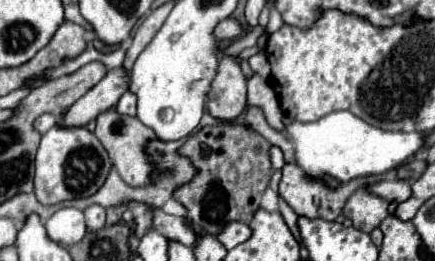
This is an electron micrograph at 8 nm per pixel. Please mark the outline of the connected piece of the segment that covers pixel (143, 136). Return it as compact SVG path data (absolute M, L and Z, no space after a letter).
M104 110L96 116L96 138L102 142L106 148L112 166L118 170L122 180L130 186L144 186L150 182L150 156L144 152L144 146L148 140L156 138L148 126L144 126L138 118L134 116L122 116L116 110Z

